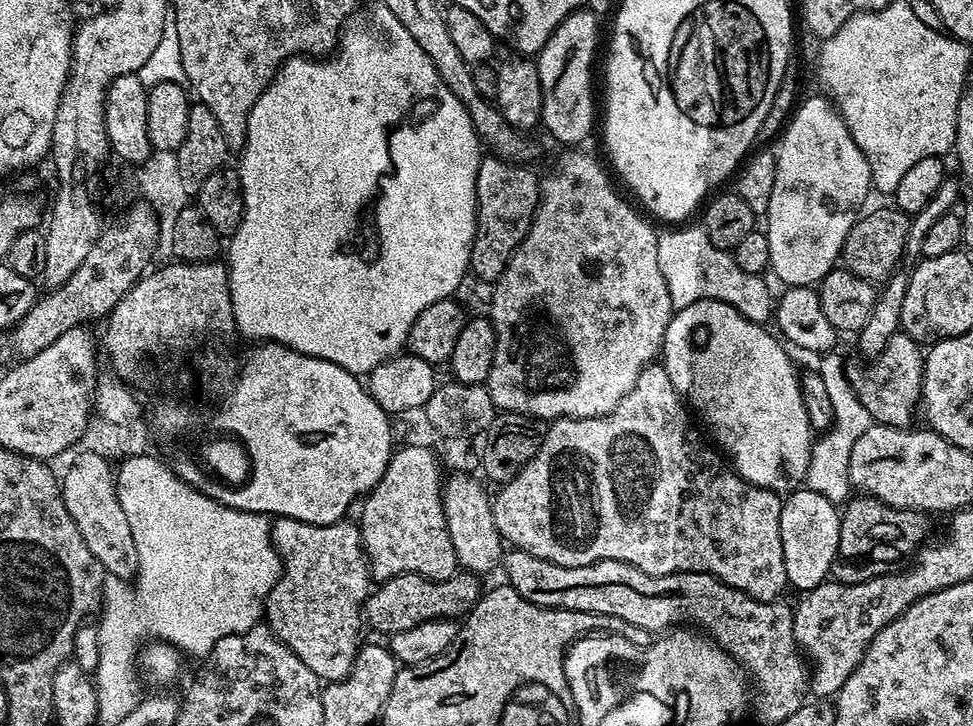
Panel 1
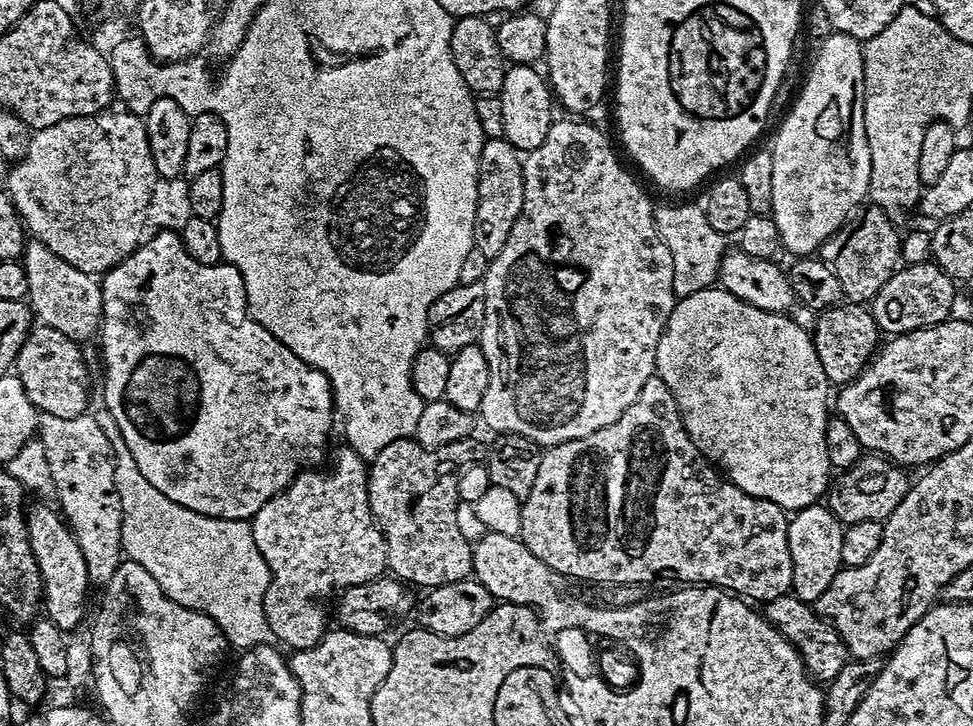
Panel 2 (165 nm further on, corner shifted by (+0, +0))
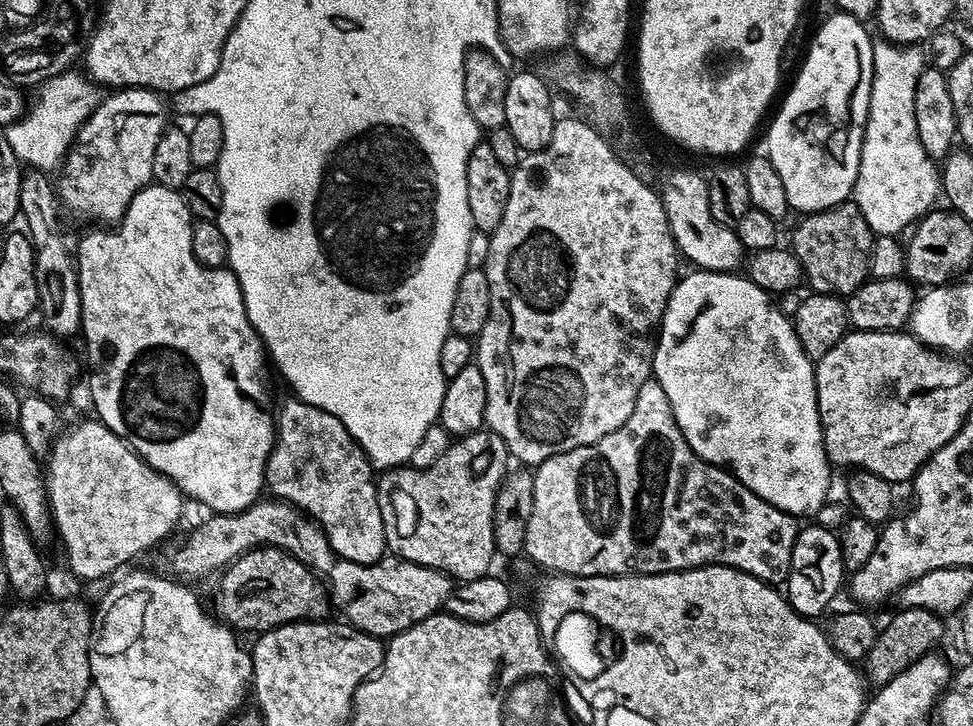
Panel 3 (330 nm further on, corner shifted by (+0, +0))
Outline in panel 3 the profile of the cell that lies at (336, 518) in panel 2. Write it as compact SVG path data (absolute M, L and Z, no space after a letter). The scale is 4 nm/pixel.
M291 398L284 405L279 405L276 422L276 445L268 459L264 471L264 482L267 491L277 500L285 500L303 510L312 517L325 534L328 535L330 546L337 556L359 564L373 564L386 554L388 543L384 537L382 526L382 510L378 506L376 486L377 477L374 475L372 464L358 442L334 418L334 414L326 414L326 410L310 406L299 398Z

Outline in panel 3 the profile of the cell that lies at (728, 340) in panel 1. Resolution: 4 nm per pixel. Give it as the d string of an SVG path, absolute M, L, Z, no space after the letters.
M692 270L689 273L689 276L681 275L677 279L674 290L670 294L664 317L660 320L656 337L656 353L652 363L652 376L662 386L662 391L666 394L666 402L670 402L670 410L674 410L674 422L678 422L678 430L682 430L690 450L694 450L698 458L719 468L727 468L732 475L739 478L742 486L758 494L758 498L770 502L770 506L797 518L815 517L822 505L829 503L828 487L832 484L831 470L833 469L830 467L830 461L824 449L824 435L816 397L816 370L812 357L806 354L806 350L798 342L791 319L787 315L784 317L783 310L772 301L775 299L748 279L747 275L703 270Z

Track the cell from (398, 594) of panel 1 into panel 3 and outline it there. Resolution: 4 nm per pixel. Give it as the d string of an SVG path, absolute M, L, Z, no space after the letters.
M261 546L242 553L219 573L218 579L215 615L240 634L269 632L283 624L323 620L329 615L330 592L321 577L298 562L298 558L275 546Z

